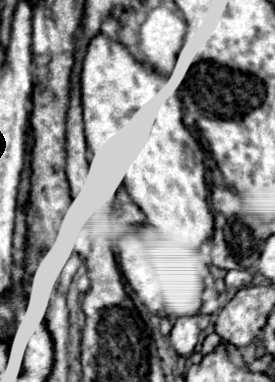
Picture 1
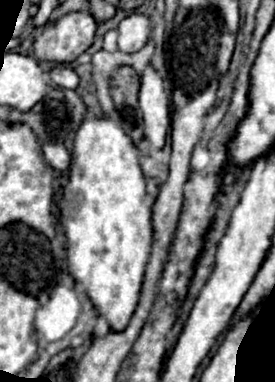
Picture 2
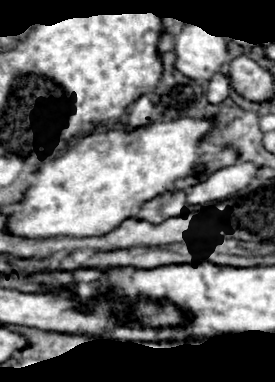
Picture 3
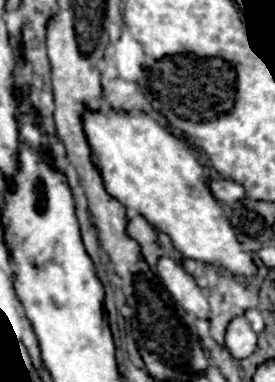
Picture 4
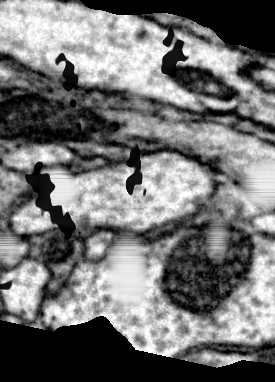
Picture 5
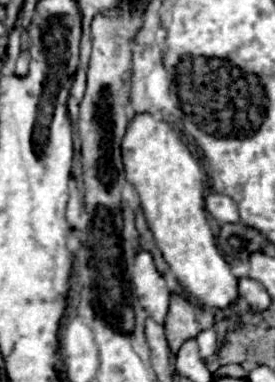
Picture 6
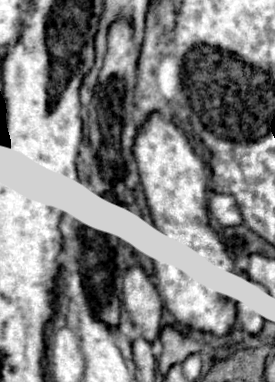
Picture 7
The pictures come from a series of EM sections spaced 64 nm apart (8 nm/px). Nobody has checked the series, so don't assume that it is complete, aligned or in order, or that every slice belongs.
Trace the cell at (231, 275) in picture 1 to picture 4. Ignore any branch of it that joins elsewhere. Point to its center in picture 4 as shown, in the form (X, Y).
(274, 256)

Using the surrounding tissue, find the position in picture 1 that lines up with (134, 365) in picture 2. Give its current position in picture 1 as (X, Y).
(70, 13)

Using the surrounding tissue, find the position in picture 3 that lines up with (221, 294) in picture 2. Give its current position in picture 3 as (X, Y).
(65, 316)

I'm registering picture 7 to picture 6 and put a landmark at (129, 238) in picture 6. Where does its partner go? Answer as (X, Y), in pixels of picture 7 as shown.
(121, 249)

